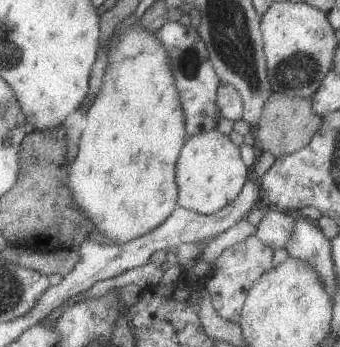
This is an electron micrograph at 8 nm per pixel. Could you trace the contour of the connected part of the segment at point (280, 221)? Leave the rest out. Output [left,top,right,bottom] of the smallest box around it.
[256,205,294,251]

